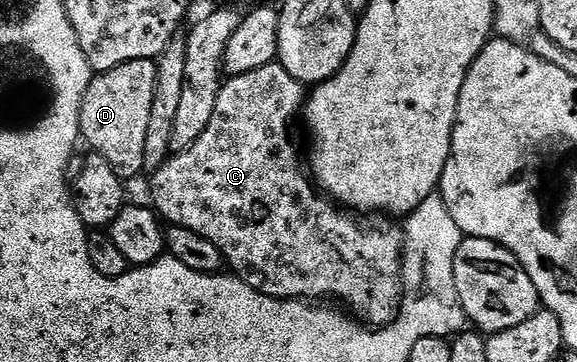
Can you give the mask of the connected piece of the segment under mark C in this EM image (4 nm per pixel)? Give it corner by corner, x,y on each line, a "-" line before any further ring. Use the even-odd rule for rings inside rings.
280,61
263,64
263,68
255,68
255,72
243,72
239,76
229,78
222,85
219,92
219,100
215,100
215,116
211,116
211,124
203,131
203,136
191,144
189,150
181,154
173,154
166,158
158,170
152,171
153,178
153,202
152,209
169,226
182,226
199,236
203,240
211,240
215,248
219,248
222,259
227,263
228,269
232,271
241,281
255,288
261,294
272,298
296,298
298,300
321,300
317,298
338,298
344,309
358,322
369,328
380,328
389,326
397,319
397,309
401,306
401,251
403,249
403,234
400,229
393,226
360,226
350,211
340,207
332,198
326,196
311,181
308,173
301,174
301,162
297,159
297,150
289,139
289,121
302,113
307,101
306,87
287,68
281,66

